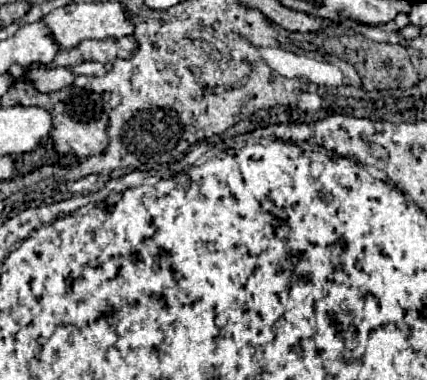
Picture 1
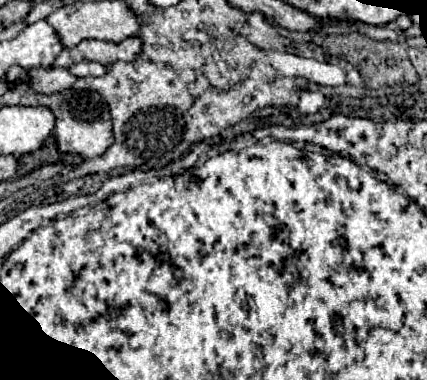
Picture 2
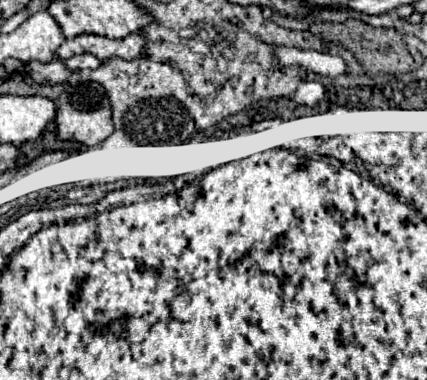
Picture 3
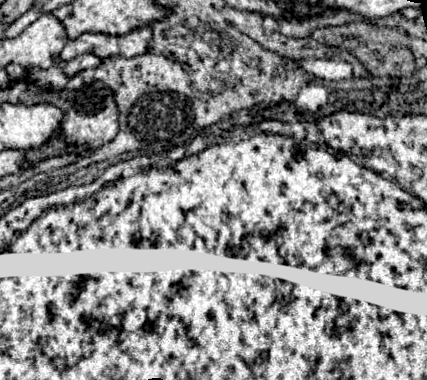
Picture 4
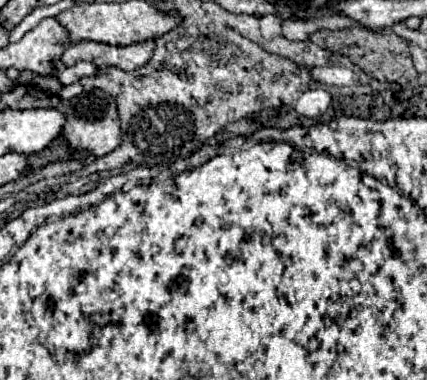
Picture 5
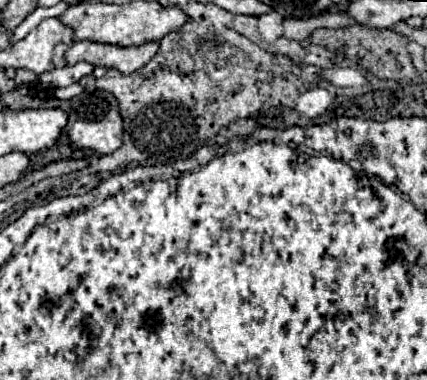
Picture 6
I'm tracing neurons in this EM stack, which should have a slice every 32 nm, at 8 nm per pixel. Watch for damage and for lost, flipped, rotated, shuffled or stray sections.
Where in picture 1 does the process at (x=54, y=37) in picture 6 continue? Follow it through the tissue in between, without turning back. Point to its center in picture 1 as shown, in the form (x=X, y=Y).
(x=33, y=45)

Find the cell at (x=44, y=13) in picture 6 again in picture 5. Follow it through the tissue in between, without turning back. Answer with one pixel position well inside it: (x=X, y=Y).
(x=40, y=12)

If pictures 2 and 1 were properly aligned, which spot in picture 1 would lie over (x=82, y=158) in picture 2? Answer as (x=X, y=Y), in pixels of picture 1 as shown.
(x=82, y=158)

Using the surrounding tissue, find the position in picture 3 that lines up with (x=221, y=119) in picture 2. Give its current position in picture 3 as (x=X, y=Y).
(x=219, y=111)

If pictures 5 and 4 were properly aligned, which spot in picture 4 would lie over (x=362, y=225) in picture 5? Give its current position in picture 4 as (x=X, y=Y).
(x=362, y=218)

